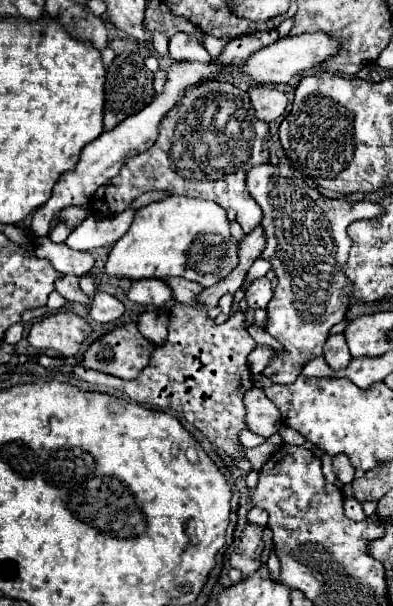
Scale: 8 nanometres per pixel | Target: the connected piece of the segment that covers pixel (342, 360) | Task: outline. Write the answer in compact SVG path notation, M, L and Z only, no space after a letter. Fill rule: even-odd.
M336 334L336 336L330 336L326 340L326 344L324 344L324 358L326 358L326 364L332 370L342 370L342 368L348 366L352 356L350 356L350 350L346 346L344 334Z

